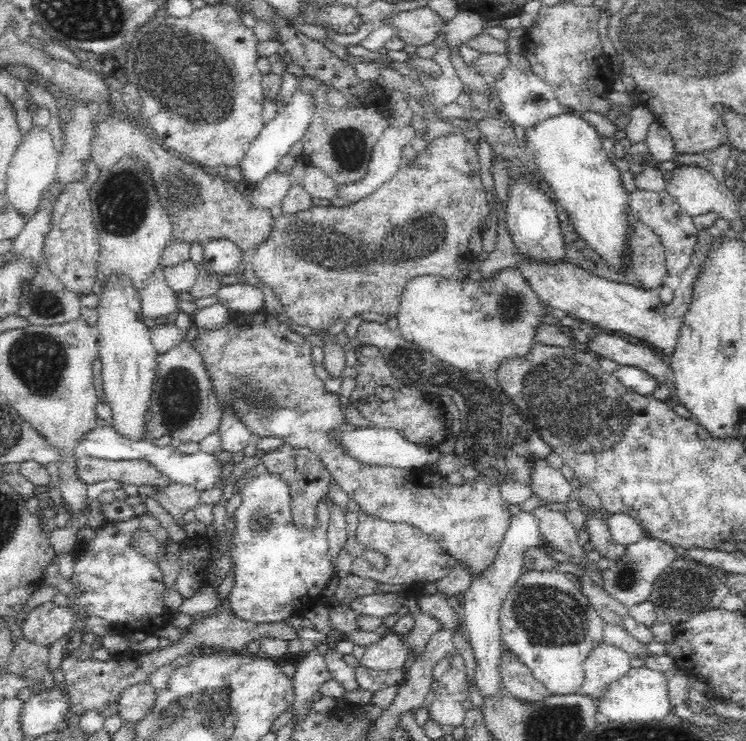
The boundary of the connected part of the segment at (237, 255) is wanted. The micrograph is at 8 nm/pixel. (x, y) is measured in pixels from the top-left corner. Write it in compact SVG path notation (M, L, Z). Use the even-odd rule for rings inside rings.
M210 239L203 246L203 262L199 267L220 275L242 274L241 251L231 240Z

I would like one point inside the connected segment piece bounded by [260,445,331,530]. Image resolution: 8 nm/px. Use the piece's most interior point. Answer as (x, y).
(308, 477)

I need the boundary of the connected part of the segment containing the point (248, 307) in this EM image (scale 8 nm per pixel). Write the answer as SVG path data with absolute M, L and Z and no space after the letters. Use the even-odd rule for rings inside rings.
M249 284L220 286L218 297L229 311L257 314L265 310L264 292Z

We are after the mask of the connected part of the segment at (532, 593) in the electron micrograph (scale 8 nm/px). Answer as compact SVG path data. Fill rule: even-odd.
M534 571L523 573L510 588L499 608L501 649L512 651L524 665L530 667L532 674L546 688L550 695L574 694L583 686L585 680L584 662L588 654L603 642L603 630L606 624L595 606L574 587L567 574L557 571Z

